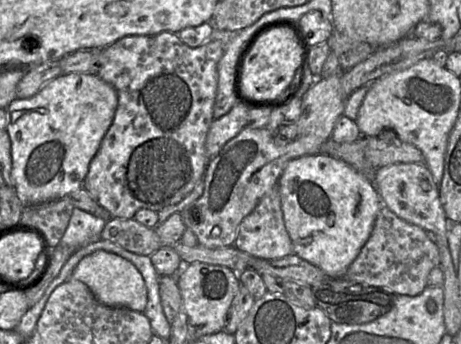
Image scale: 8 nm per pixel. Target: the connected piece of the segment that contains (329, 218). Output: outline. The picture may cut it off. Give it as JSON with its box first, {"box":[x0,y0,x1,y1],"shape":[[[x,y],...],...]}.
{"box":[278,153,383,279],"shape":[[[318,153],[290,160],[278,180],[278,188],[283,219],[293,244],[293,253],[320,268],[329,278],[342,279],[368,241],[383,206],[374,183],[346,162]]]}

